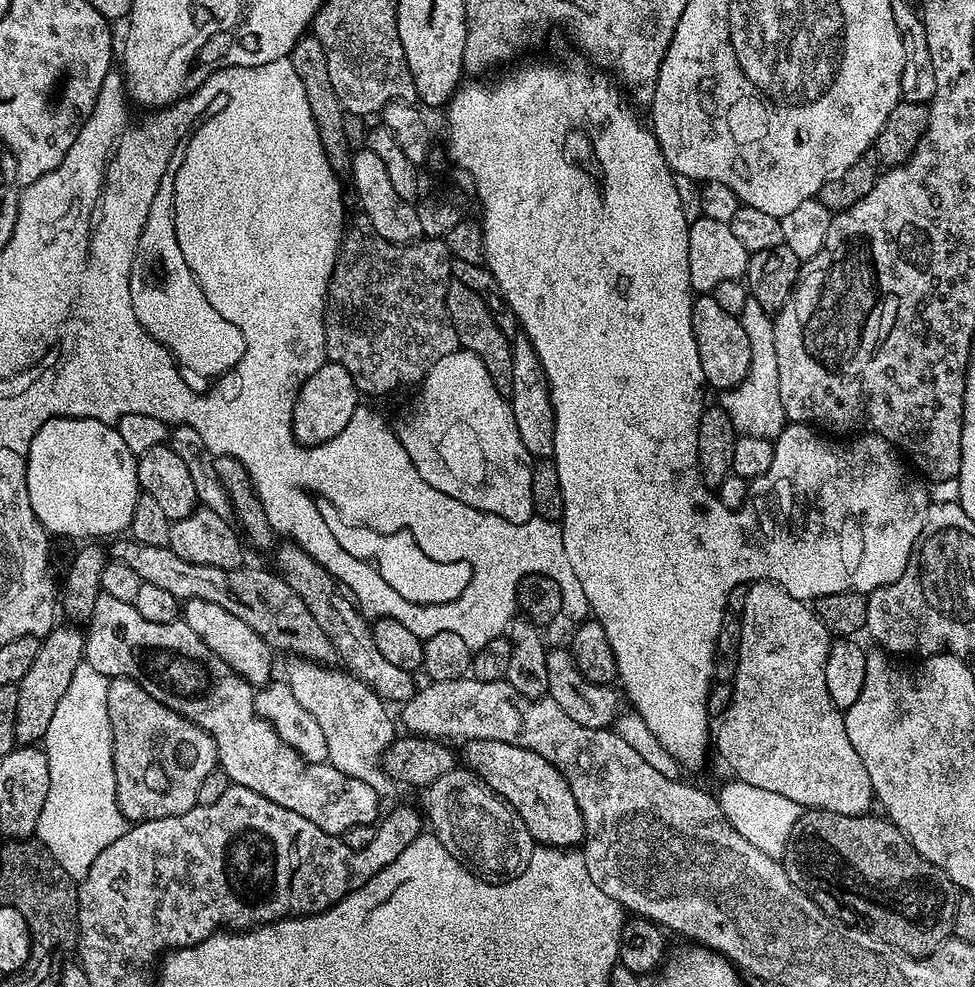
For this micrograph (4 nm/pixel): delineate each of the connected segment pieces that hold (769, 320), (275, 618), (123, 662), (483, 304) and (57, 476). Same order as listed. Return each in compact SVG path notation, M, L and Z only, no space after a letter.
M748 299L746 310L739 316L746 330L746 338L750 338L750 370L746 378L738 386L727 389L718 400L719 407L730 414L730 422L734 422L737 433L745 436L757 436L775 441L786 423L782 394L778 394L778 354L774 354L773 317L758 302Z
M124 538L113 539L116 541L112 544L112 552L110 548L111 559L122 562L122 566L130 566L143 583L159 586L182 602L214 602L222 606L222 610L230 610L234 618L242 618L242 622L246 622L246 626L250 626L250 630L254 630L254 634L258 634L258 638L265 640L277 653L289 652L289 657L313 660L316 664L332 666L337 663L338 657L330 638L326 638L314 614L306 610L306 602L302 602L302 598L298 598L298 594L294 594L294 590L290 590L288 583L275 571L247 566L202 566L178 558L169 547L146 546L131 538L120 539Z
M101 594L98 602L94 602L94 614L89 618L86 625L84 660L90 666L94 666L94 670L98 670L98 674L103 676L109 678L127 676L130 680L138 681L146 690L146 694L150 694L150 698L158 698L162 702L162 706L182 714L190 722L197 724L203 732L210 734L210 738L216 742L218 766L227 774L232 784L246 786L246 790L254 790L254 794L262 794L262 798L270 798L270 802L278 802L278 806L286 806L286 810L294 810L294 814L302 814L302 818L310 818L310 822L314 822L314 826L318 826L318 830L322 830L331 836L343 837L344 832L350 830L350 826L377 823L378 817L381 815L380 804L382 804L382 797L376 793L374 786L366 786L366 782L362 782L358 778L350 778L350 774L342 774L342 770L338 770L333 764L327 762L315 764L309 760L303 760L294 749L286 746L286 742L282 742L282 738L278 738L274 726L270 726L270 722L266 722L254 710L254 698L256 697L257 689L244 681L229 664L222 662L222 658L218 658L218 654L214 654L214 650L210 650L210 646L206 646L206 642L202 642L202 638L198 638L198 634L194 634L194 630L190 630L190 626L186 626L183 619L175 620L169 624L150 622L147 618L142 618L142 614L138 614L138 610L133 604L118 602L118 598L110 598Z
M451 280L446 290L446 310L450 314L450 322L454 326L454 334L458 334L460 348L465 352L478 354L482 358L482 366L486 366L494 386L506 398L513 389L513 363L512 345L506 334L501 330L496 321L493 309L488 309L488 300L483 295L476 293L462 282Z
M54 416L44 423L42 430L34 434L26 453L26 490L30 494L30 506L45 532L53 537L73 536L83 541L95 537L92 536L95 532L120 534L127 530L141 493L136 473L137 459L130 446L122 442L122 434L118 434L107 420Z

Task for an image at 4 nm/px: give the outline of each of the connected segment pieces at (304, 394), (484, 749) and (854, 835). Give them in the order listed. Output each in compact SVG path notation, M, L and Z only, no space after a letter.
M325 362L310 374L310 378L306 378L294 402L292 433L296 442L305 446L330 442L334 434L342 434L342 430L346 430L346 422L357 419L356 407L360 400L362 396L354 386L354 378L350 378L350 370L346 370L346 366Z
M470 740L467 741L466 748L468 748L468 761L467 767L475 772L481 780L484 781L486 786L490 786L492 791L496 793L507 802L518 814L518 818L522 818L526 822L526 830L530 830L533 841L540 846L576 846L582 840L582 825L580 822L580 811L578 810L578 802L574 802L574 798L570 794L570 786L562 778L562 774L557 772L553 764L548 764L546 758L542 758L538 754L534 754L534 750L526 750L525 748L515 748L506 742L494 742L493 740Z
M821 808L801 811L782 863L788 877L832 917L897 948L905 956L928 956L952 936L958 889L883 815L847 816Z

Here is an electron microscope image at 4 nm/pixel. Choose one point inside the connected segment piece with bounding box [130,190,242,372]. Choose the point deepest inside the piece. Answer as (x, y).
(208, 341)

